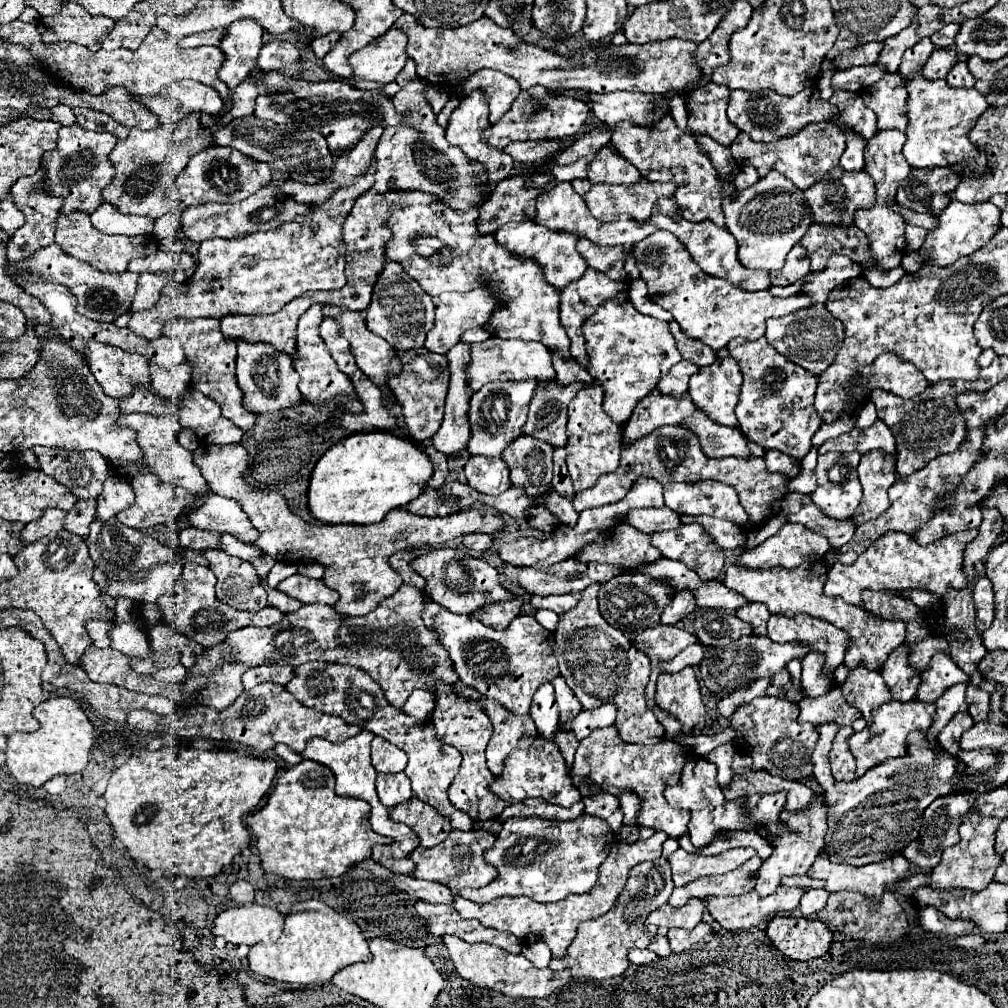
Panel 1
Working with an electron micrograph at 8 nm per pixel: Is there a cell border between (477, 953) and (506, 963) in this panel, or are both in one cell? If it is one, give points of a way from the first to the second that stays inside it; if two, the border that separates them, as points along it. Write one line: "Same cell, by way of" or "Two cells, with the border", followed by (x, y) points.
Same cell, by way of (488, 963)

